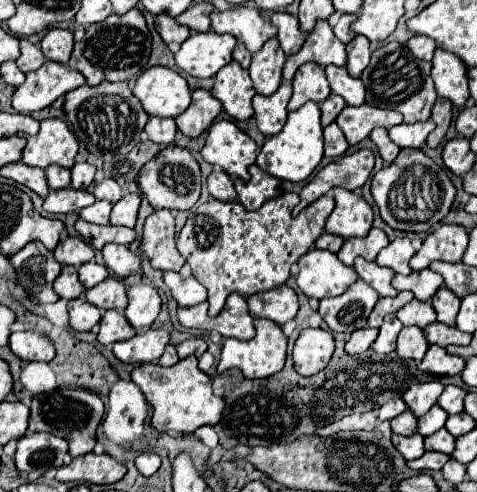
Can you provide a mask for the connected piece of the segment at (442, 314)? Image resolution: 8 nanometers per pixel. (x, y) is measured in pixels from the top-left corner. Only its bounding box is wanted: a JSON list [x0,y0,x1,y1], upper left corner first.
[431,286,461,326]

